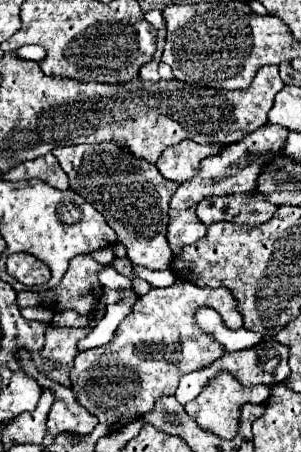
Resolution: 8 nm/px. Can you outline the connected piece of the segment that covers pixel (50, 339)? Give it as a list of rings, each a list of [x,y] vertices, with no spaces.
[[[102,308],[102,312],[98,312],[98,320],[94,320],[90,328],[58,328],[54,324],[46,326],[46,342],[40,352],[44,360],[60,364],[60,366],[72,364],[74,358],[78,356],[78,342],[92,332],[92,328],[102,320],[104,314],[106,310]]]

